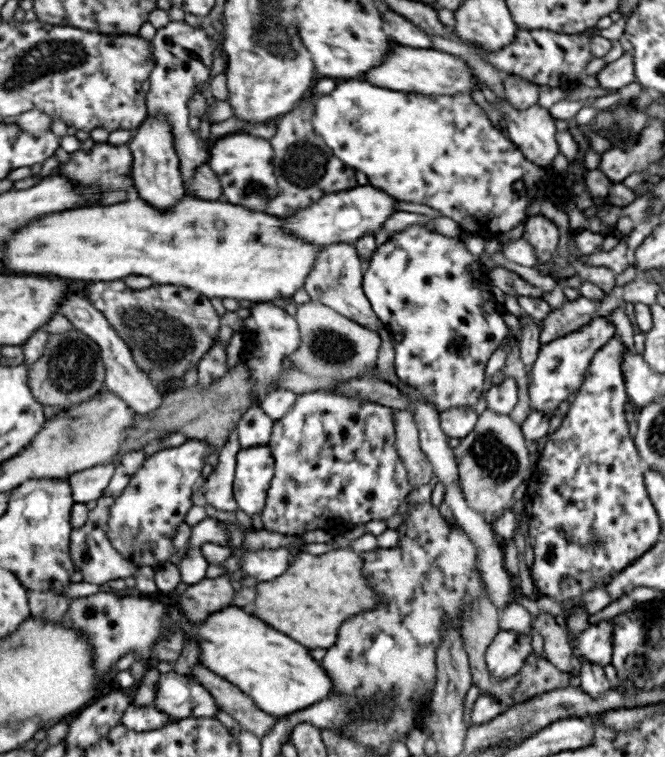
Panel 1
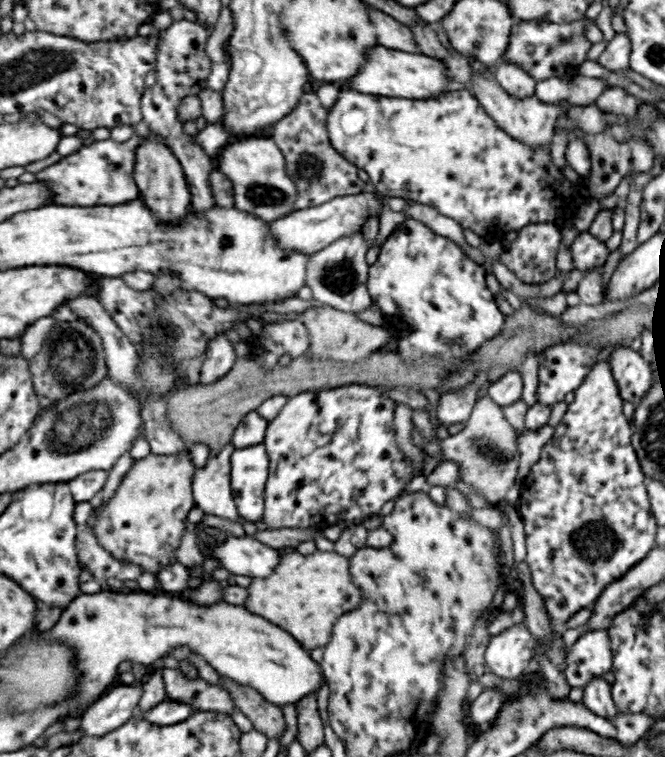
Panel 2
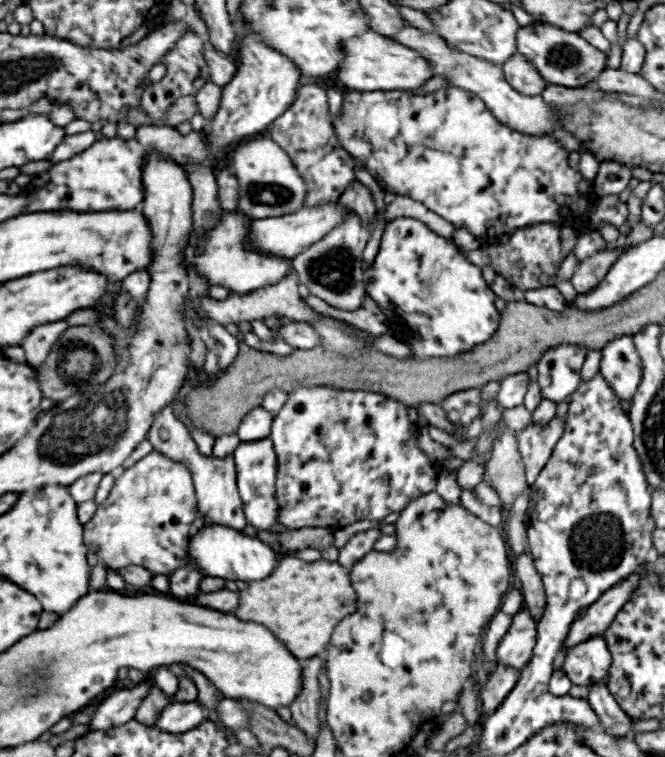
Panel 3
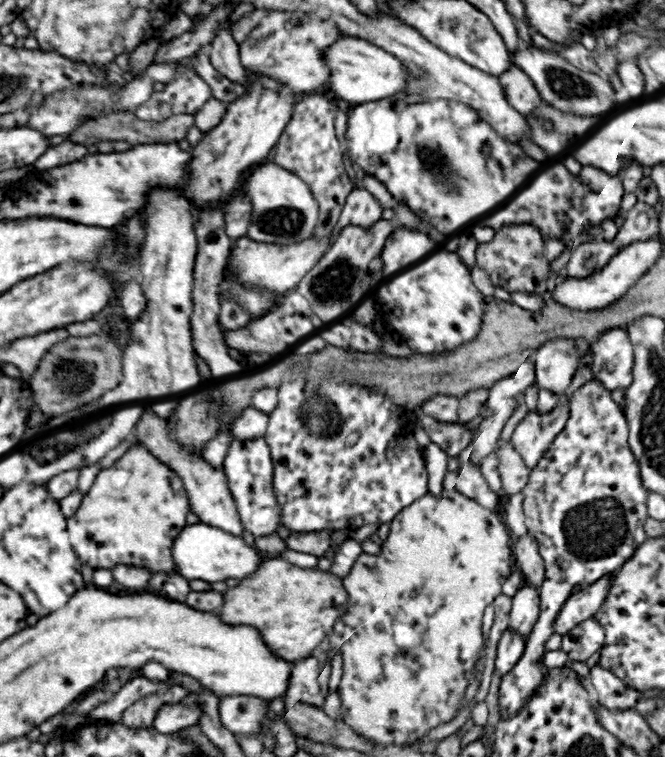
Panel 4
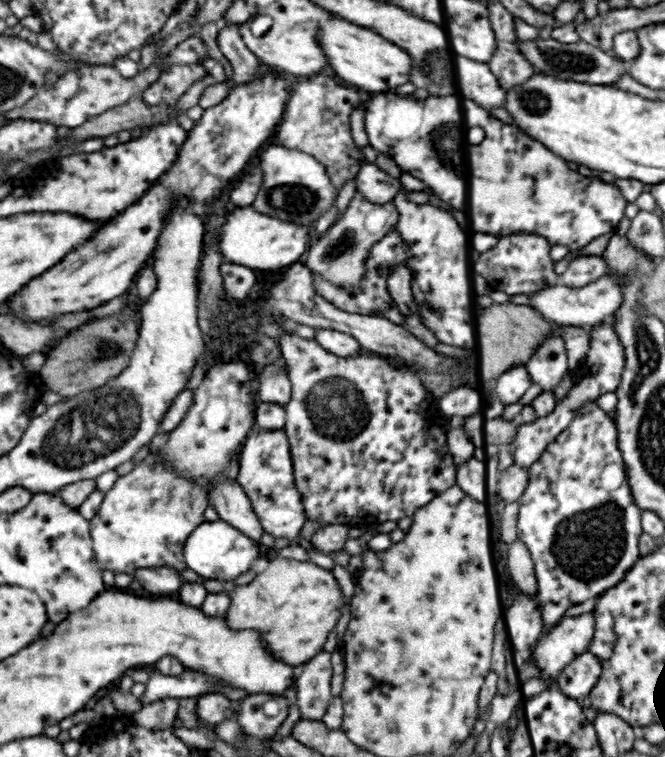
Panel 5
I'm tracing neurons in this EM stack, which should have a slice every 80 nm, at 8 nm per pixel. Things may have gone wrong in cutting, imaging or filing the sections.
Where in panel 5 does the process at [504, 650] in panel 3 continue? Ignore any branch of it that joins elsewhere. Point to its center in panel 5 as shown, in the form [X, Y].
[522, 626]

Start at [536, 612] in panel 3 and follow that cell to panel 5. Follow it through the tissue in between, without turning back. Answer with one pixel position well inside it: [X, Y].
[520, 566]

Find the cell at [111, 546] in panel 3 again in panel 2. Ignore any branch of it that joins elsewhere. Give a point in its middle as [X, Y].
[143, 525]

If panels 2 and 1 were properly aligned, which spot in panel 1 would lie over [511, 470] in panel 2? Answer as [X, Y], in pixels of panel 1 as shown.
[517, 474]

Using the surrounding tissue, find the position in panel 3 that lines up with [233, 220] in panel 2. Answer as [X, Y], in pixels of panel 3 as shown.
[229, 216]

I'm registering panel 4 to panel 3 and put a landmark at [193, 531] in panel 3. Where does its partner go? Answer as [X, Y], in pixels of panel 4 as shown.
[183, 530]

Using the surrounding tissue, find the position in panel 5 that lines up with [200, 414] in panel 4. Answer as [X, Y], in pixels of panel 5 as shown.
[219, 414]

